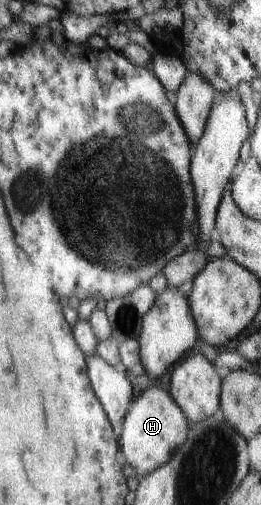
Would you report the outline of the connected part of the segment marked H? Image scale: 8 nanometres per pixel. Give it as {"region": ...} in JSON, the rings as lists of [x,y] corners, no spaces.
{"region":[[[148,388],[136,400],[130,401],[122,422],[119,448],[122,460],[128,462],[140,477],[152,474],[164,466],[172,454],[186,442],[190,423],[169,393],[161,388]]]}

